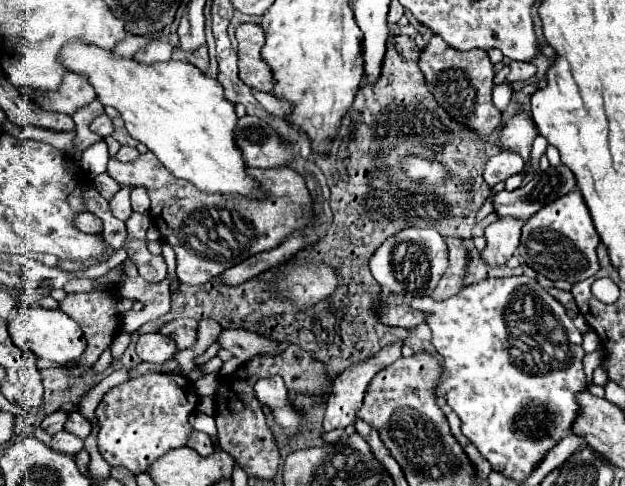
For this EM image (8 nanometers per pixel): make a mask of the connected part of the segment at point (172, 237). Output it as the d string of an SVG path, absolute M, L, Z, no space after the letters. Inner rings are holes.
M111 136L105 137L104 141L110 154L106 172L122 188L146 188L152 202L150 218L160 230L162 242L170 244L176 252L176 276L184 284L196 284L198 278L216 278L218 274L222 274L222 270L228 270L258 252L276 248L286 240L286 236L310 222L310 192L304 184L304 178L290 168L246 170L250 178L254 178L262 186L262 192L266 194L266 198L262 200L238 194L206 194L194 184L174 178L174 174L170 174L152 152L140 154L130 164L122 164L114 160L121 147L120 143ZM212 252L216 252L216 258L212 256Z

